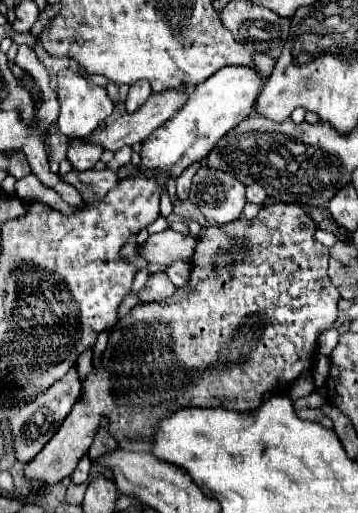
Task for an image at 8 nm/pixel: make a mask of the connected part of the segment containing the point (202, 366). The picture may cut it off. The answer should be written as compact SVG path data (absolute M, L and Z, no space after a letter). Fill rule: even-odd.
M270 203L270 205L262 205L262 211L252 219L236 219L228 225L210 225L202 237L198 237L198 245L196 245L196 253L192 259L192 279L190 285L180 287L176 291L174 297L166 299L166 301L158 301L158 303L150 303L150 305L140 305L136 309L132 309L124 319L120 319L108 339L108 347L104 351L104 359L102 365L98 369L94 369L88 379L84 381L84 391L76 403L76 407L72 409L72 413L66 417L66 421L60 425L60 429L56 431L56 435L44 445L44 449L26 463L24 467L24 477L28 481L42 481L46 485L54 485L60 483L64 477L68 477L78 461L86 455L96 429L100 425L100 417L108 415L110 419L110 433L114 435L114 439L150 439L154 433L154 425L164 417L170 415L174 411L178 411L180 407L224 407L230 411L252 411L256 407L260 407L266 389L272 389L272 393L288 393L288 385L306 369L312 367L314 363L314 351L318 345L318 337L322 331L326 331L338 317L338 301L340 301L340 293L338 289L332 285L332 281L326 275L328 269L328 247L324 247L322 243L318 243L314 239L314 231L316 225L314 221L304 213L304 209L300 205L294 203ZM266 369L274 369L274 381L270 383L270 375L266 381Z

